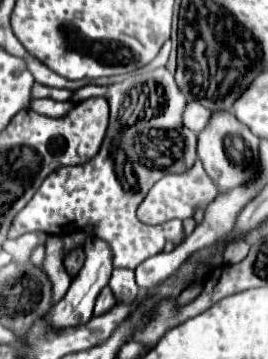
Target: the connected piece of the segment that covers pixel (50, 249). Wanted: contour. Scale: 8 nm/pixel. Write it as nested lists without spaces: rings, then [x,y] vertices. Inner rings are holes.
[[[48,235],[46,243],[46,257],[44,257],[44,271],[48,273],[48,277],[52,279],[54,283],[54,303],[60,301],[66,294],[68,287],[70,287],[70,275],[66,273],[64,265],[62,265],[62,259],[64,259],[64,243],[62,243],[62,237],[58,235]]]

